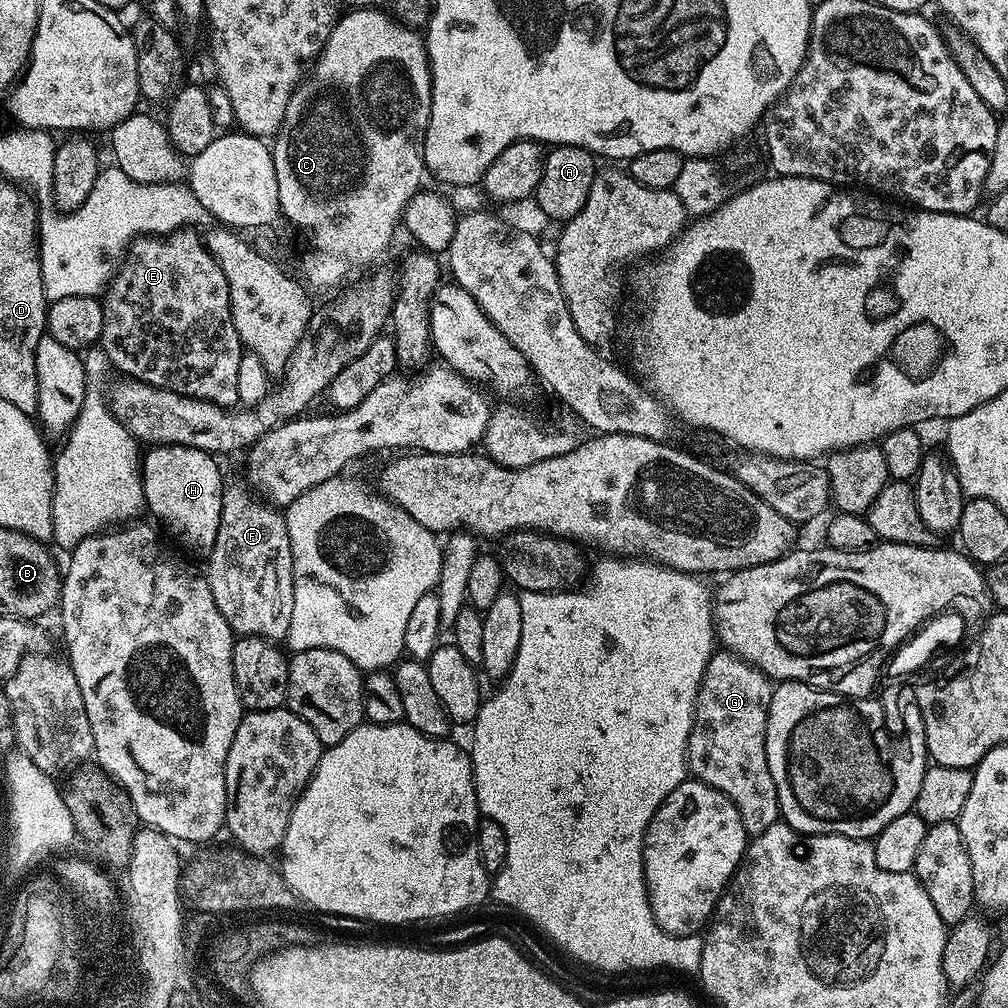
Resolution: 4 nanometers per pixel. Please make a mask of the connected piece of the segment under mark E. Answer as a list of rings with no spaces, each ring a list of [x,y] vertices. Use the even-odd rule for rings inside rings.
[[[181,230],[179,232],[170,232],[167,236],[146,236],[136,240],[129,246],[128,251],[120,265],[119,272],[112,277],[112,283],[103,293],[102,303],[104,305],[104,325],[98,344],[103,348],[104,353],[111,361],[113,369],[125,377],[140,380],[143,384],[158,386],[166,390],[174,390],[183,396],[193,396],[199,400],[209,400],[223,408],[233,409],[240,404],[238,398],[238,362],[242,355],[242,345],[240,335],[232,321],[232,307],[230,306],[230,294],[228,293],[228,283],[226,274],[218,266],[218,262],[208,249],[204,247],[204,241],[199,235]]]

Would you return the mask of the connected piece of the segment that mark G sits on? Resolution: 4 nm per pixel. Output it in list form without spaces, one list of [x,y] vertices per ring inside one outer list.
[[[727,650],[713,651],[710,662],[704,671],[704,681],[700,683],[700,693],[696,699],[696,713],[694,714],[694,722],[690,730],[690,738],[688,739],[689,773],[703,784],[708,784],[714,790],[726,794],[726,798],[730,798],[730,802],[734,802],[734,806],[738,806],[738,814],[742,814],[742,826],[748,831],[749,837],[762,834],[762,830],[770,830],[770,826],[774,826],[781,819],[778,790],[774,786],[774,778],[770,774],[770,766],[766,762],[766,722],[768,721],[768,711],[770,710],[770,698],[772,697],[773,687],[773,681],[769,677],[765,676],[759,668],[755,668],[753,664],[746,663],[736,653]]]

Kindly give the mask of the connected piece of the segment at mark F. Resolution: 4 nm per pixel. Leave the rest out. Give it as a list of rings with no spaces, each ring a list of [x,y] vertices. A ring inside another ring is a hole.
[[[242,481],[225,483],[222,494],[222,518],[218,526],[218,538],[214,550],[206,557],[206,575],[210,594],[222,610],[222,618],[240,636],[264,636],[268,640],[283,641],[290,630],[290,618],[294,615],[294,582],[292,581],[292,551],[290,534],[286,530],[284,512],[267,499],[255,496]]]

